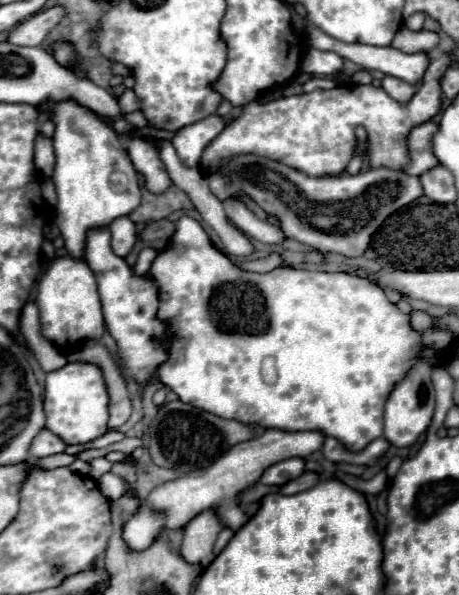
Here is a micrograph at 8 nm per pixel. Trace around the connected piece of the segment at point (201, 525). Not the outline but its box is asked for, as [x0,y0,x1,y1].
[181,508,225,566]

